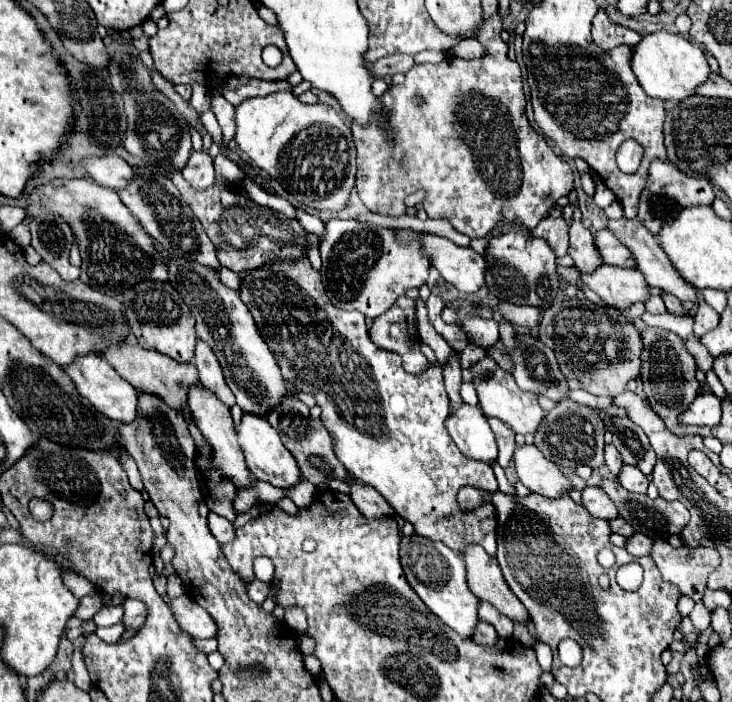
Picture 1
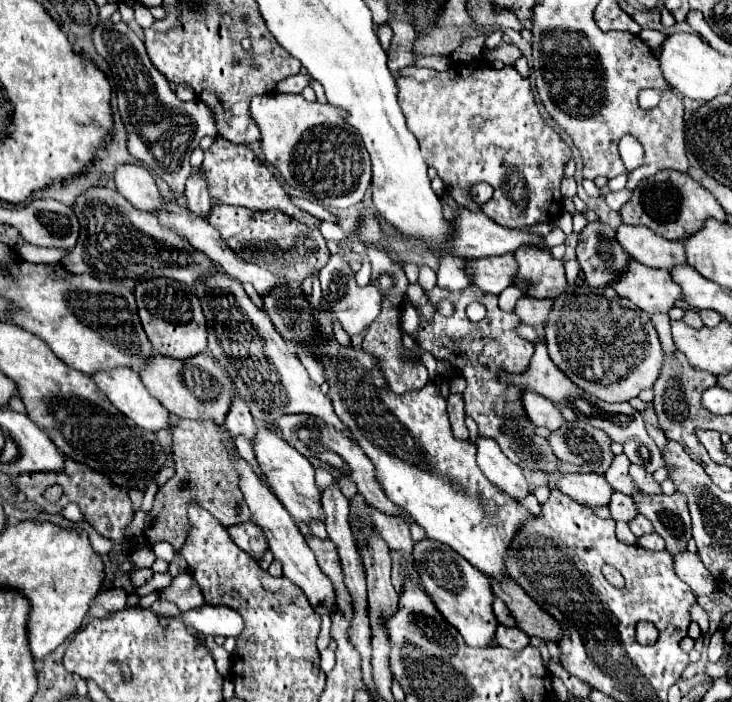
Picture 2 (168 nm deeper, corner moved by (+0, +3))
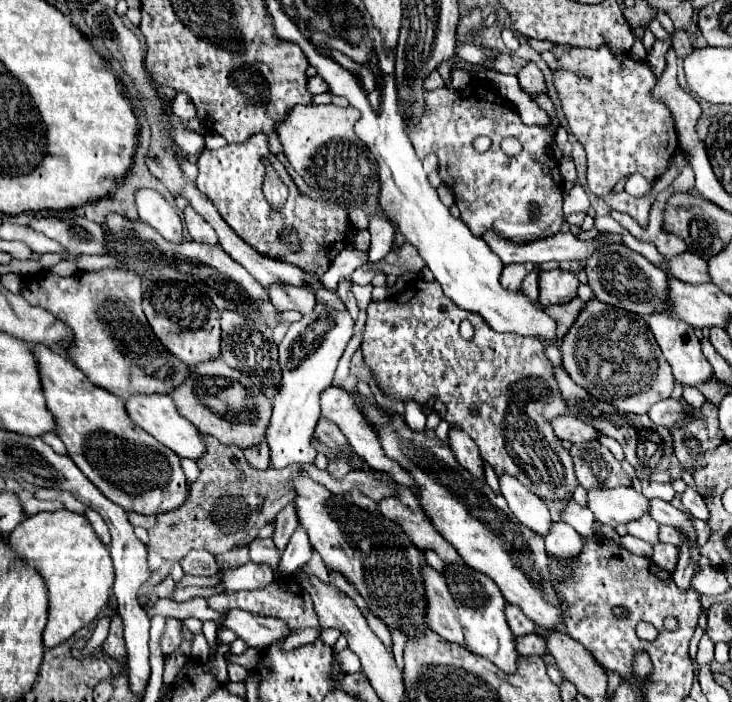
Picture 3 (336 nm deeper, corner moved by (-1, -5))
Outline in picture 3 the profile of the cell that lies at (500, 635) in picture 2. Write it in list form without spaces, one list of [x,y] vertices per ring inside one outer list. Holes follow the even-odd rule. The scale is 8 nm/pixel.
[[[529,634],[523,638],[517,638],[517,650],[521,656],[545,656],[547,654],[545,638],[539,634]]]

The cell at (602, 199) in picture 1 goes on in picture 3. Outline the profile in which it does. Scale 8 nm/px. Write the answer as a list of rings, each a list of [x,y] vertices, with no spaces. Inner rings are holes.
[[[633,174],[625,184],[625,192],[629,192],[631,196],[647,196],[653,190],[653,186],[653,180],[645,180],[641,174]]]

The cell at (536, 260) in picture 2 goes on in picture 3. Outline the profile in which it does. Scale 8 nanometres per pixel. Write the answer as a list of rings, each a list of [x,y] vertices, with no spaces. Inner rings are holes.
[[[561,268],[551,272],[539,272],[539,302],[543,306],[565,304],[577,296],[579,278],[573,272]]]

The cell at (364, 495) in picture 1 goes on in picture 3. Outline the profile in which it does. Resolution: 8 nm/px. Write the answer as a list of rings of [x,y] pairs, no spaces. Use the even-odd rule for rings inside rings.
[[[425,568],[425,596],[429,600],[427,620],[431,630],[437,632],[447,642],[465,646],[455,600],[447,588],[445,578],[433,568]]]

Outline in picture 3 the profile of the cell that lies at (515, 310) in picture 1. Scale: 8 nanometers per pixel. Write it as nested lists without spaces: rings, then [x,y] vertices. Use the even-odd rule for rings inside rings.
[[[573,298],[567,304],[549,306],[547,310],[549,310],[549,316],[553,316],[557,320],[557,332],[561,332],[565,336],[583,308],[585,308],[585,302],[581,298]]]

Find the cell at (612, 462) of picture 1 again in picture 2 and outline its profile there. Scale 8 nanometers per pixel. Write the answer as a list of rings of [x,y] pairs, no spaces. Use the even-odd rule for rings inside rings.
[[[618,454],[618,456],[614,456],[614,462],[604,476],[614,490],[632,496],[634,492],[638,492],[638,488],[636,488],[636,484],[632,484],[632,478],[628,476],[628,466],[630,466],[630,460],[624,454]]]

